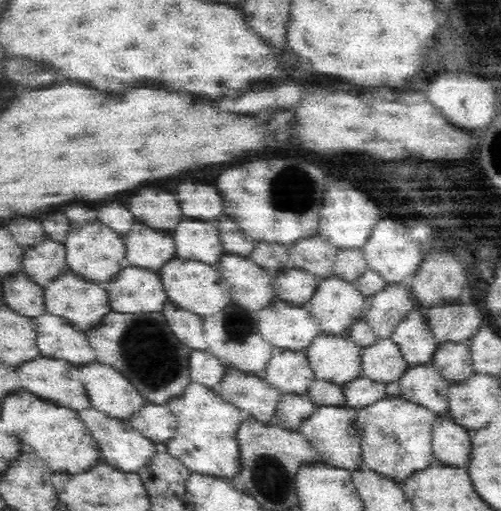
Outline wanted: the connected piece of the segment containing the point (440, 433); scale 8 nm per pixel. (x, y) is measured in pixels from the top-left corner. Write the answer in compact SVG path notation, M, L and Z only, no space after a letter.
M450 414L438 415L433 427L433 450L438 463L463 467L471 460L470 430L453 422Z

